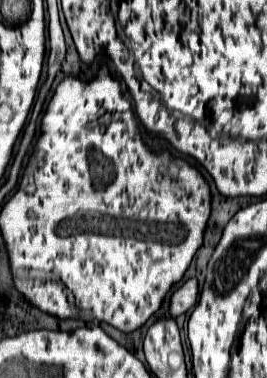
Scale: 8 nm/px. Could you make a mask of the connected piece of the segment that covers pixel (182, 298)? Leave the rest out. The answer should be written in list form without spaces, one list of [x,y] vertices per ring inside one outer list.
[[[187,279],[179,289],[173,291],[169,299],[169,313],[171,317],[179,317],[187,313],[197,301],[197,279]]]

